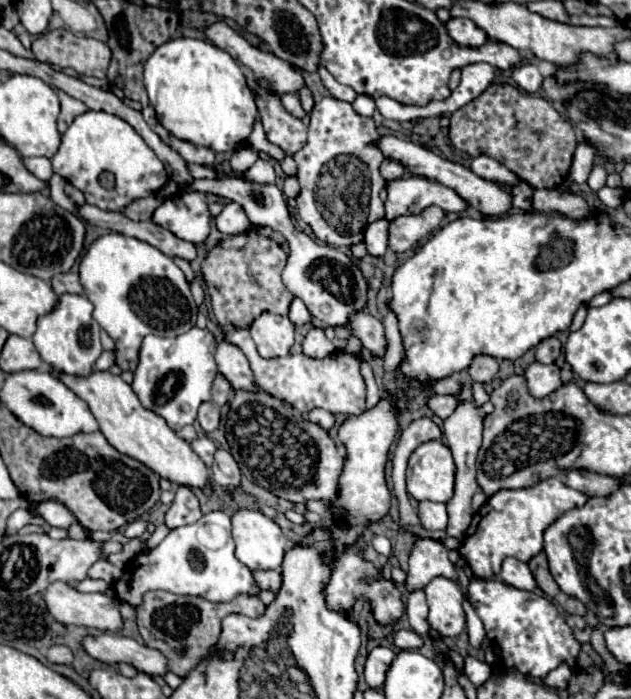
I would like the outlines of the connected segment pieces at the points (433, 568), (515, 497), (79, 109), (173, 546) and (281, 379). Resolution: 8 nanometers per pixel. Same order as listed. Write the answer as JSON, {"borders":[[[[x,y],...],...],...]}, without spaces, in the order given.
{"borders":[[[[417,538],[409,558],[409,572],[407,572],[407,590],[417,590],[429,584],[433,578],[443,576],[459,584],[457,568],[447,558],[447,548],[431,538]]],[[[547,478],[531,488],[499,490],[493,494],[473,516],[465,536],[463,548],[457,548],[459,556],[471,566],[477,578],[495,578],[501,572],[505,558],[513,556],[521,562],[529,562],[543,550],[543,532],[563,512],[583,506],[589,498],[573,488],[567,488],[559,478]]],[[[57,90],[57,94],[59,94],[59,102],[61,102],[61,114],[59,114],[57,126],[59,126],[59,132],[63,134],[69,128],[69,124],[75,120],[75,116],[87,112],[87,106],[81,100],[67,96],[63,90]]],[[[209,512],[195,524],[171,530],[159,546],[137,554],[113,584],[113,590],[121,602],[137,608],[147,590],[229,602],[237,594],[257,594],[259,586],[255,584],[251,570],[235,558],[231,518],[225,512]]],[[[219,326],[225,340],[231,344],[237,344],[253,370],[255,386],[259,386],[263,392],[291,404],[301,414],[311,412],[313,408],[325,408],[333,414],[361,414],[365,410],[365,382],[359,372],[359,360],[353,354],[347,352],[333,352],[327,358],[309,358],[305,354],[287,354],[283,358],[261,358],[251,334],[247,328],[231,328],[231,326]]]]}

